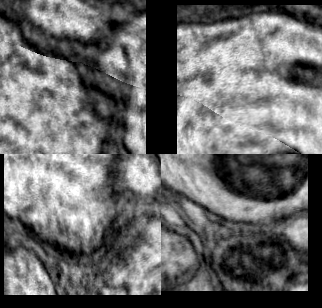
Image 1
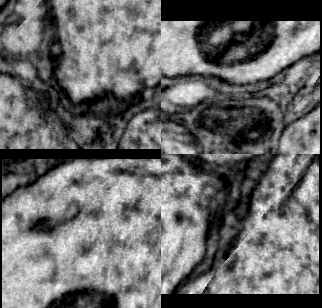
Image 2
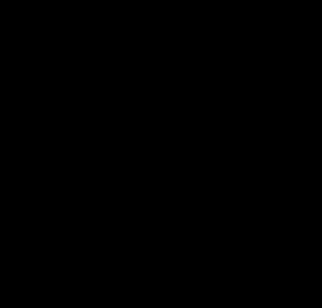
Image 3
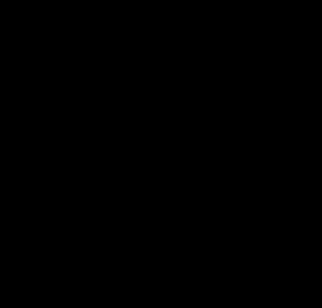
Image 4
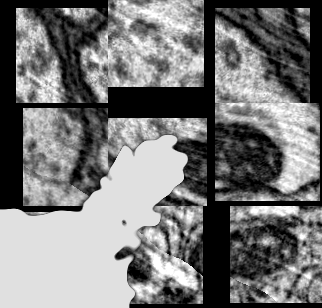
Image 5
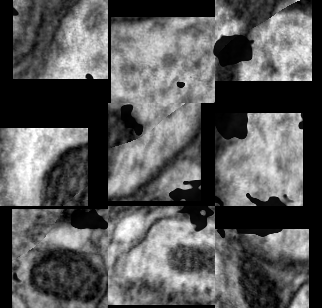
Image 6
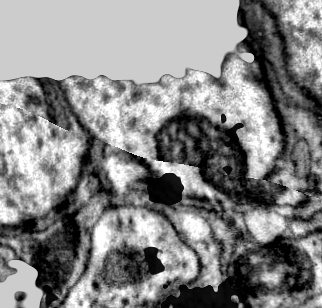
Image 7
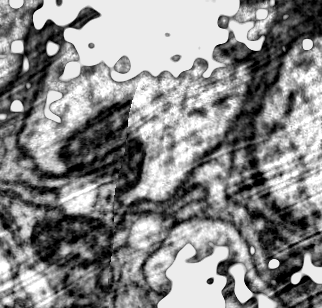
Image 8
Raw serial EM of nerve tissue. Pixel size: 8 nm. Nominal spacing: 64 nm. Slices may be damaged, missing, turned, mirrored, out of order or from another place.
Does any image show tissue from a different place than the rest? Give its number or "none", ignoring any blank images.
none

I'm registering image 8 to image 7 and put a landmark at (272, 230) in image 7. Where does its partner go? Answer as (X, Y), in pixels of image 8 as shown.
(67, 205)

